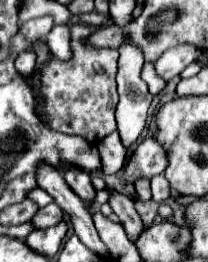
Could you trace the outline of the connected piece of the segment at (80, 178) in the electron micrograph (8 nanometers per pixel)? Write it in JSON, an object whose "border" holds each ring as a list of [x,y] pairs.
{"border":[[[68,168],[66,174],[64,174],[68,186],[84,200],[84,204],[90,208],[94,204],[94,198],[96,198],[96,188],[92,186],[92,180],[90,180],[90,174],[88,172],[82,172],[78,168]]]}

